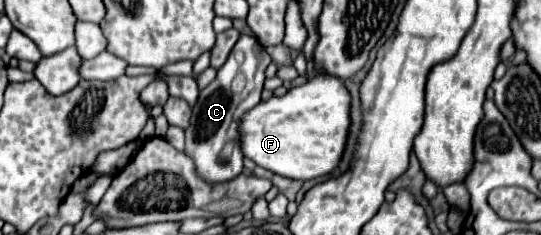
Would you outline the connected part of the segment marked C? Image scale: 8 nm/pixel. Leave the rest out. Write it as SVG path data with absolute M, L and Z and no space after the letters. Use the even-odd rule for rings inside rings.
M240 36L226 64L218 70L216 78L204 90L200 90L198 100L192 106L190 128L184 130L186 134L184 154L194 160L194 168L198 168L198 176L202 176L202 180L206 180L208 184L234 180L242 172L238 122L244 112L248 112L260 102L264 72L270 62L272 60L268 52L258 44L254 36Z

